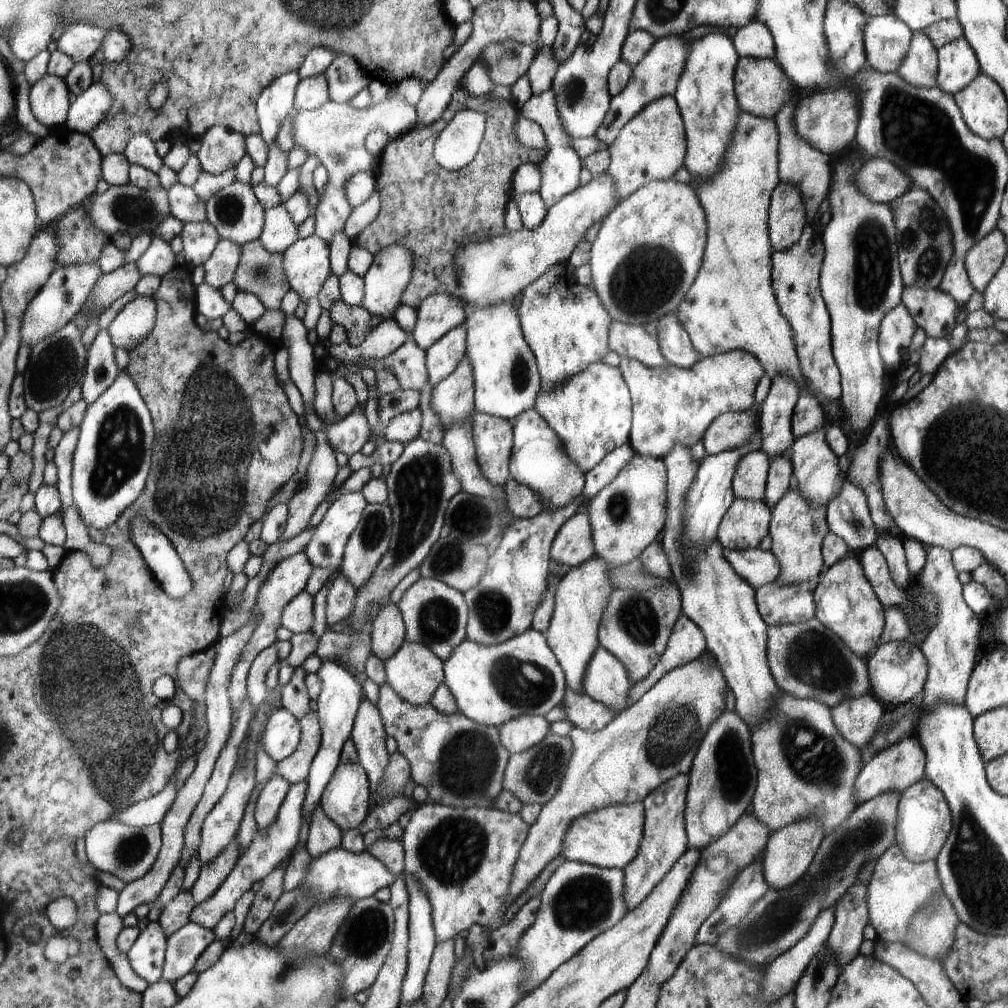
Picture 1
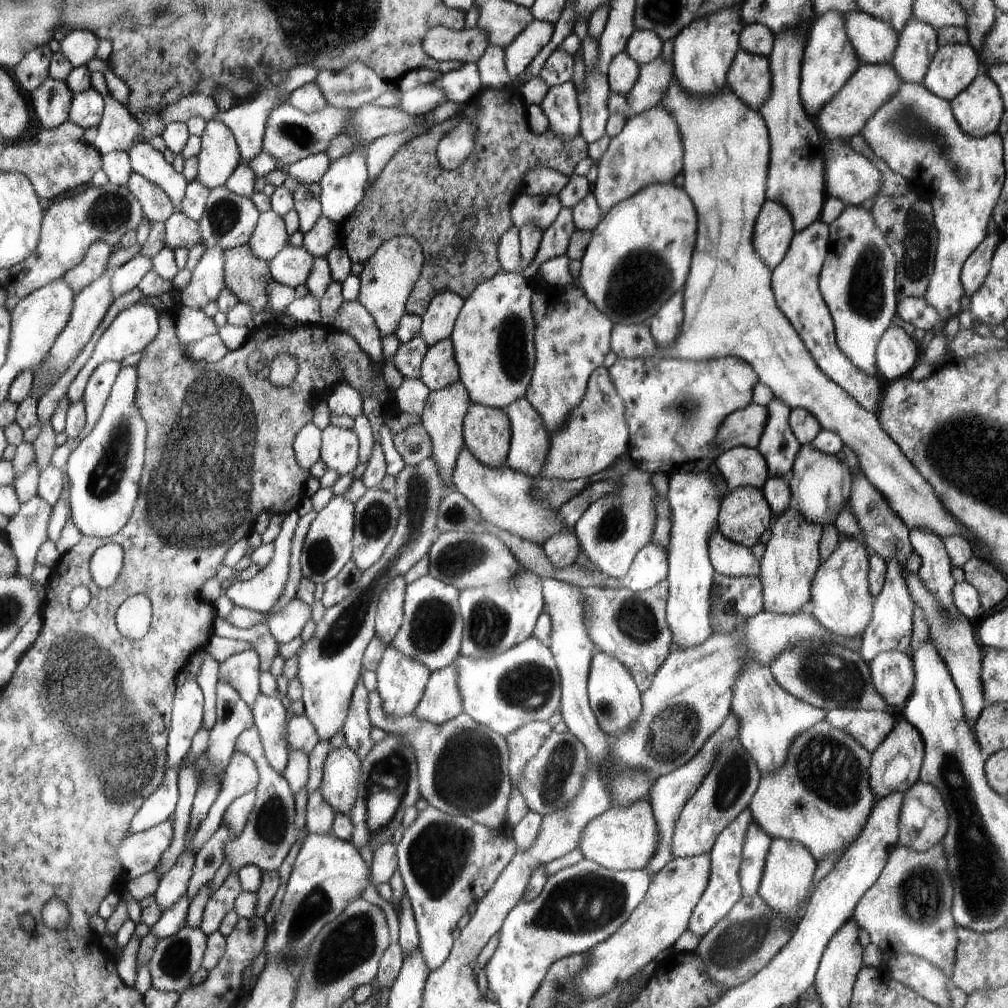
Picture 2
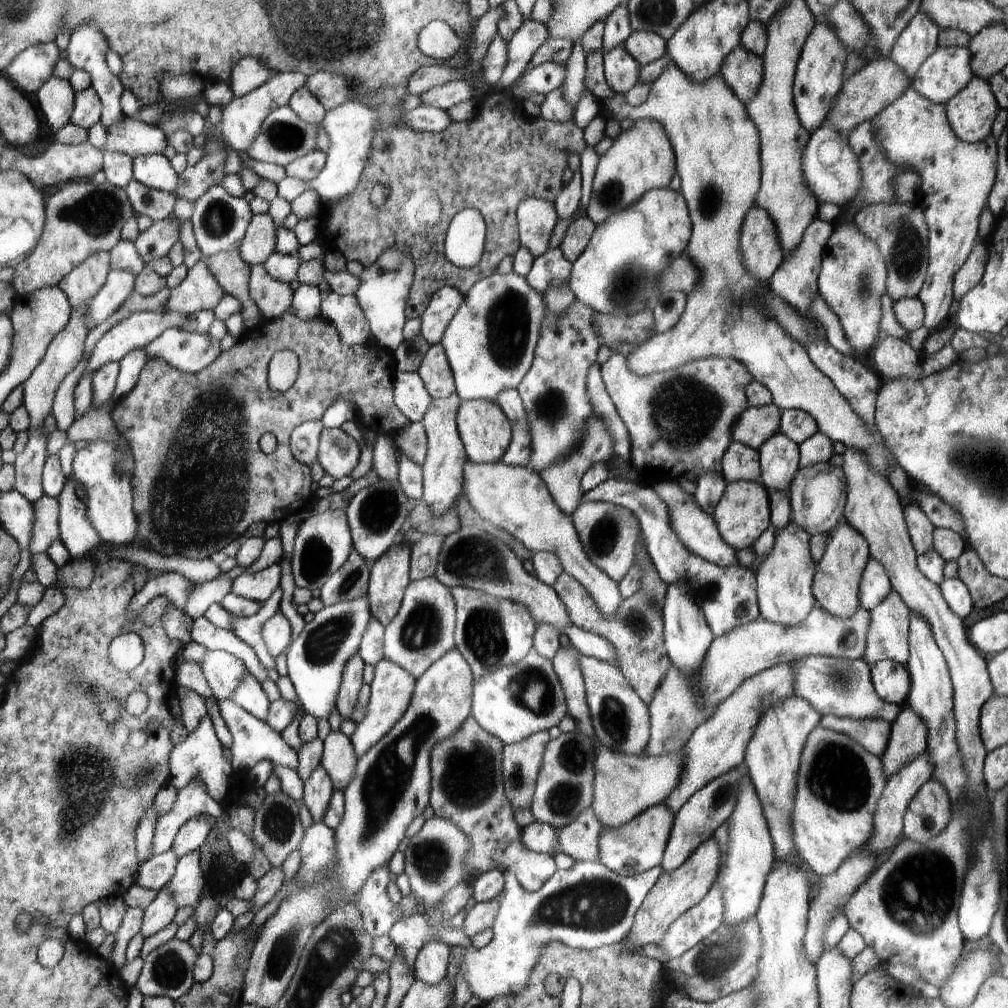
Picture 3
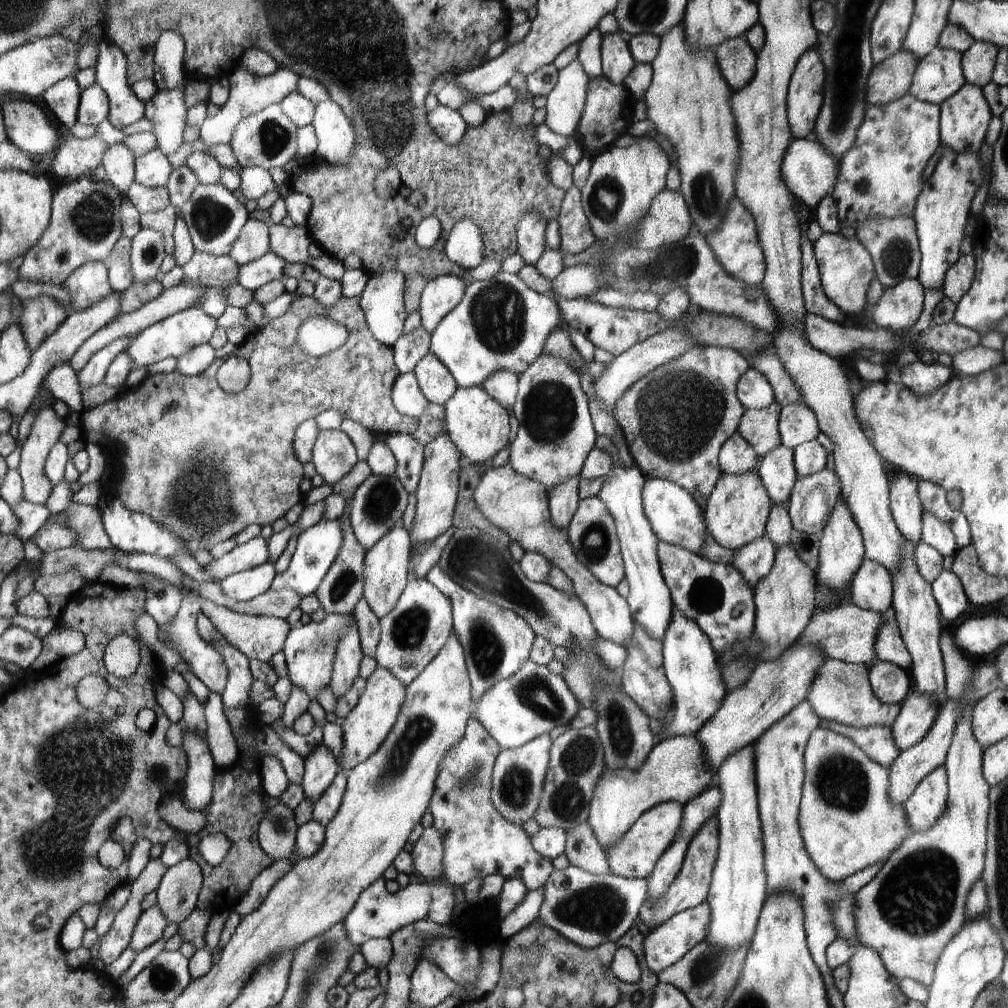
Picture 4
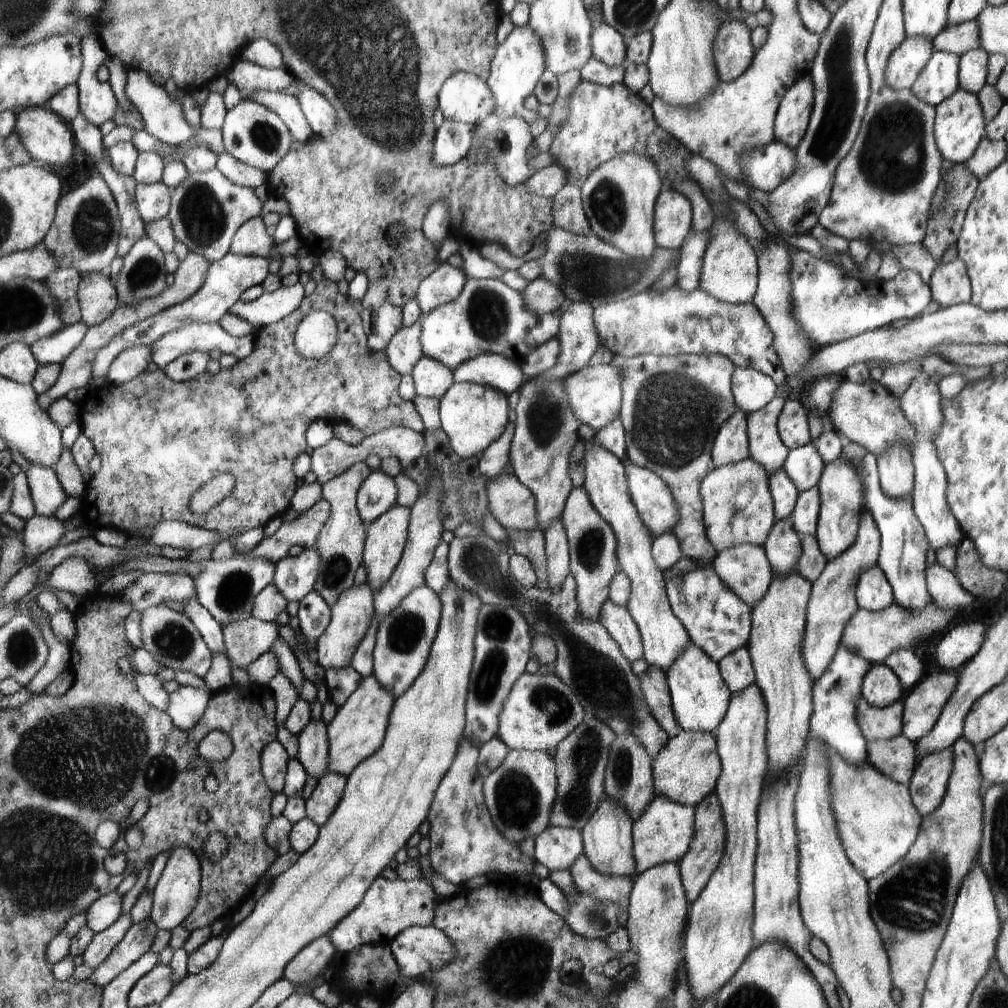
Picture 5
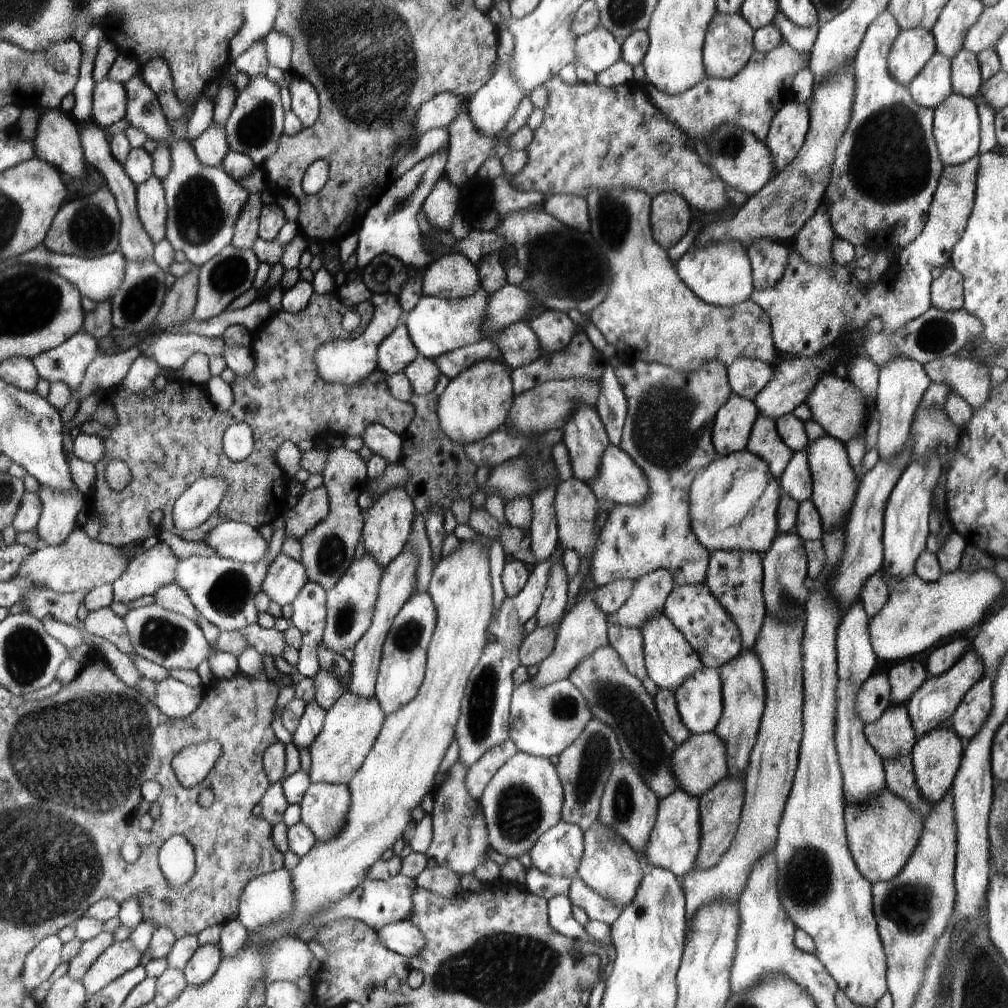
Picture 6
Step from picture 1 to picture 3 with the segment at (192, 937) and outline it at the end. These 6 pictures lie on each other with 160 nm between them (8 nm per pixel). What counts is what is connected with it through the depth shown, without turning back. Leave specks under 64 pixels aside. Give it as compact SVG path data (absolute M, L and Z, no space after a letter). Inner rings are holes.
M176 938L172 942L168 942L166 946L162 946L145 960L145 965L136 987L145 995L145 998L169 997L177 1002L196 984L192 972L196 956L198 954L194 952L194 948L188 944L188 941L182 942L182 940Z

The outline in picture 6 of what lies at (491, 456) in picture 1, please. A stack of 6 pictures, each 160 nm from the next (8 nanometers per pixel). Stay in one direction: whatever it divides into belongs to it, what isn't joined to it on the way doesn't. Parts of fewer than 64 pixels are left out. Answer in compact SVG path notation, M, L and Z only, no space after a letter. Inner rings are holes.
M480 361L472 365L469 369L463 370L458 377L450 379L444 392L437 402L437 415L439 425L442 427L443 433L451 438L452 442L456 442L464 448L466 444L484 440L490 432L498 430L504 420L511 414L514 402L514 383L511 381L510 371L507 364L500 361Z

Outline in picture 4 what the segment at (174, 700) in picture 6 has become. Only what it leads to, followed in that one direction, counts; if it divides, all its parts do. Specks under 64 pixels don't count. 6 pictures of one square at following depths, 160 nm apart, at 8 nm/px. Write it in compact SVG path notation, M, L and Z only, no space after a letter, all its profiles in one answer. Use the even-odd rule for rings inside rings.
M184 730L184 751L187 752L188 776L183 802L186 808L200 812L212 800L212 784L217 772L205 736Z

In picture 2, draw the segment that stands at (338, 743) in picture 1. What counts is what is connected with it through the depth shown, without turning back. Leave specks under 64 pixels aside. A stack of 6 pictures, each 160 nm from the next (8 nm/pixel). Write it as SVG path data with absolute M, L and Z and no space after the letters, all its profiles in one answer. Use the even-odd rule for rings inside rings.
M426 458L418 466L405 465L395 478L396 484L391 494L400 510L395 536L388 542L383 557L371 569L362 571L357 588L336 606L326 608L321 620L316 622L310 640L302 642L296 654L305 715L314 724L319 740L329 740L343 729L356 682L362 676L363 655L376 635L380 594L394 578L405 576L439 539L440 533L436 530L438 506L448 494L449 485L442 480L434 458Z

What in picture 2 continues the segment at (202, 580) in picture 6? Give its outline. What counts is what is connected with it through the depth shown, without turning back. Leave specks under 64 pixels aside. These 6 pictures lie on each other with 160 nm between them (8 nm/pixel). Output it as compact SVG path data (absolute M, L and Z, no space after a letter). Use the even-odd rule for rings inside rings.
M292 512L292 514L286 516L285 520L282 522L282 526L280 526L280 532L278 532L278 536L276 536L276 540L274 540L274 553L266 568L259 570L256 576L251 580L236 581L226 589L225 594L234 602L234 606L268 613L270 608L274 605L274 602L282 596L284 584L286 580L288 580L290 548L298 520L299 516L297 512Z

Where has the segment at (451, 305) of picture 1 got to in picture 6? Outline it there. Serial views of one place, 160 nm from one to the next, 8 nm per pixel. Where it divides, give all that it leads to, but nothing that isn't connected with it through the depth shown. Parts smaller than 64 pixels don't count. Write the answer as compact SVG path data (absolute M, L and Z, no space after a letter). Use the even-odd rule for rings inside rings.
M444 253L432 261L422 274L423 296L441 299L466 298L477 293L480 276L466 255Z

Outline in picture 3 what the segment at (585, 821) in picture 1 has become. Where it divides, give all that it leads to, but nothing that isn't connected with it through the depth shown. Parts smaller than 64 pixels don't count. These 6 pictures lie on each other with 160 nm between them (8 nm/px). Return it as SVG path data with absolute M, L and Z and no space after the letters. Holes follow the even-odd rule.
M660 803L650 806L643 813L636 815L632 821L618 828L603 826L598 840L599 862L608 867L608 870L615 871L624 877L636 876L646 870L662 866L663 854L670 841L674 822L675 817L668 812L668 808L663 803Z

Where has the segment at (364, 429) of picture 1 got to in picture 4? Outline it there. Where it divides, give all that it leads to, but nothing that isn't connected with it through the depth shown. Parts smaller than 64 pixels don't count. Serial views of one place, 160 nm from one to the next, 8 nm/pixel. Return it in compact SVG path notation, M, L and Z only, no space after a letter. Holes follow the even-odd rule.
M340 430L319 432L312 450L312 464L326 484L334 485L347 477L360 462L354 444Z

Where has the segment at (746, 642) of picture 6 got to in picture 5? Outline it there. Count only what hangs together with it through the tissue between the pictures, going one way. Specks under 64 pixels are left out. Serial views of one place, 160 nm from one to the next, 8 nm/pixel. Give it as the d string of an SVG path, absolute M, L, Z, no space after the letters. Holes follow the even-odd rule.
M751 544L734 545L720 551L713 558L709 569L720 577L726 589L730 589L737 597L740 597L740 600L743 600L751 610L757 602L762 600L774 577L765 548ZM741 646L717 662L721 677L731 693L743 691L755 683L755 672L749 650Z

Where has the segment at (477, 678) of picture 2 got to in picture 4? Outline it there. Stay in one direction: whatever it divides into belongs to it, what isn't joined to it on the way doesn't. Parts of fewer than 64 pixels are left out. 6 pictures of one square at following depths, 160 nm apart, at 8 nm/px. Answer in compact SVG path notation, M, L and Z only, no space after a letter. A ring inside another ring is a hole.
M528 660L514 676L506 678L492 686L476 704L475 719L478 719L483 727L495 738L501 750L516 749L527 745L528 742L542 735L549 735L556 726L568 728L572 721L579 716L580 708L583 706L575 698L574 692L570 690L563 678L553 674L546 665L540 666Z

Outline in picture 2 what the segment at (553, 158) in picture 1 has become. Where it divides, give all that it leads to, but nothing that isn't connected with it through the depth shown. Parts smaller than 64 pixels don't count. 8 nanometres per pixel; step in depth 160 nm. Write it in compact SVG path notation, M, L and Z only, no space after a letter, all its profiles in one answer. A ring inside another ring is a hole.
M570 80L558 86L551 86L539 104L549 129L564 143L568 144L579 134L581 121L578 96ZM546 194L546 196L524 195L516 198L512 206L511 216L516 228L520 229L524 224L538 224L542 232L546 231L556 220L556 216L562 210L559 194Z

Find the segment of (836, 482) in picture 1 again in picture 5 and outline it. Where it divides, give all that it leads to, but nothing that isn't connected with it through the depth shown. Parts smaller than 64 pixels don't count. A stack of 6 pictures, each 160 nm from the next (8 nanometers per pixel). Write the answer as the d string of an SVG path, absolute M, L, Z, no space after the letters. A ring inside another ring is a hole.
M816 487L799 493L795 510L791 514L794 530L799 535L815 536L819 519L820 495Z

